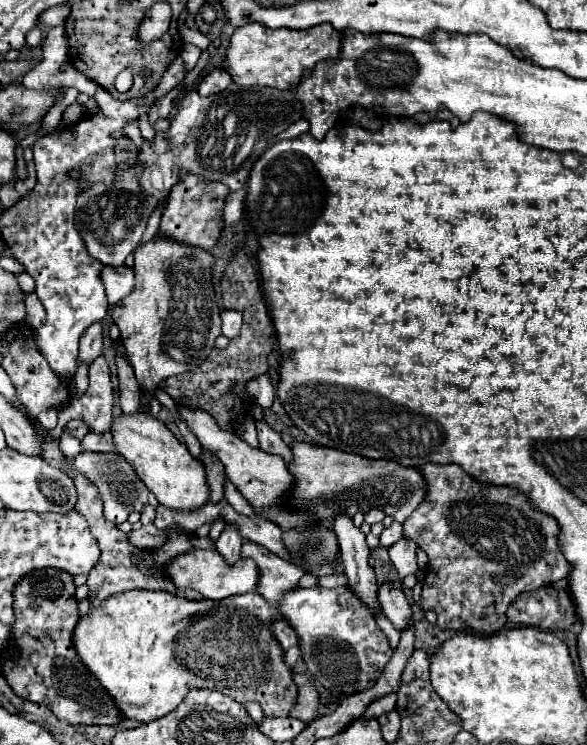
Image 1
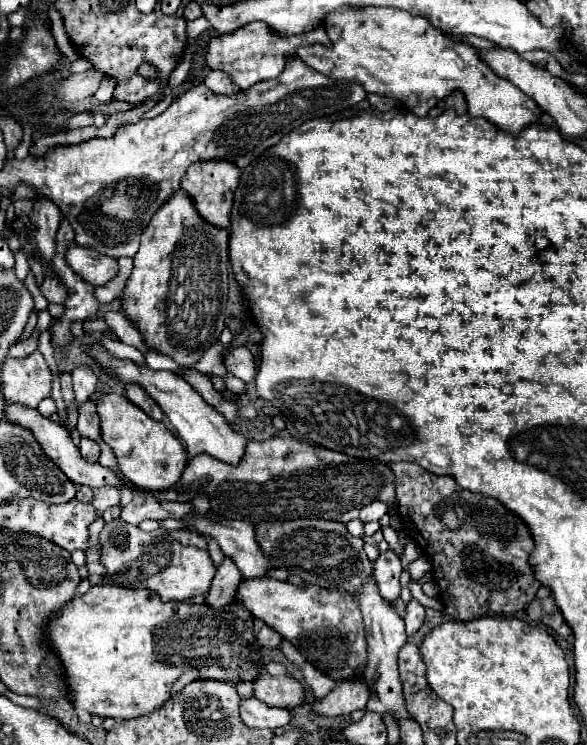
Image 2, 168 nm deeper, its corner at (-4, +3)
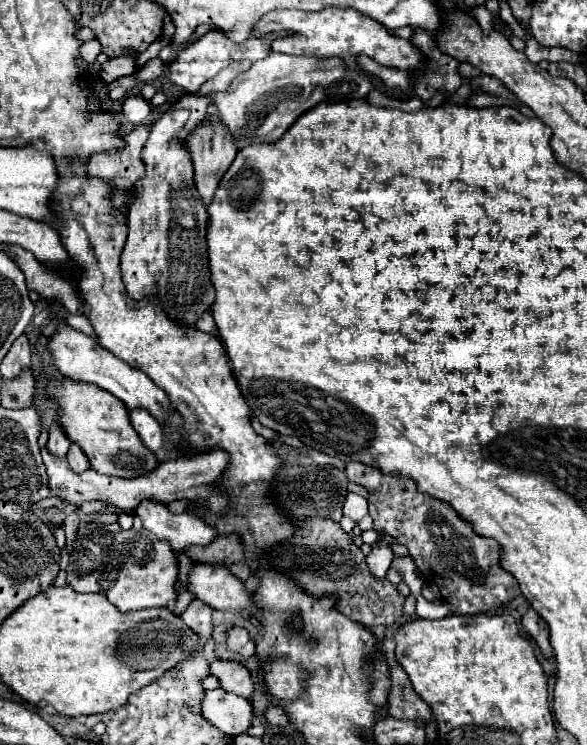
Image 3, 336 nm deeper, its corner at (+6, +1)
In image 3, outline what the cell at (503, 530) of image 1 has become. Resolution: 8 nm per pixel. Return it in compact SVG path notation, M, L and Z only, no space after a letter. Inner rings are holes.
M349 462L345 472L349 482L359 484L369 492L367 504L369 516L373 518L373 530L389 534L397 544L409 548L417 570L425 582L439 588L441 598L451 604L453 614L473 616L495 612L521 594L517 580L499 566L499 544L491 538L473 534L473 528L463 522L451 506L417 492L415 482L409 478L393 478L361 462Z

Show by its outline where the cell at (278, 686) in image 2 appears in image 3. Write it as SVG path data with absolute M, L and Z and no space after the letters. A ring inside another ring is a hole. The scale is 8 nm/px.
M215 660L209 664L211 676L219 680L223 690L249 698L253 694L253 678L249 670L233 660Z

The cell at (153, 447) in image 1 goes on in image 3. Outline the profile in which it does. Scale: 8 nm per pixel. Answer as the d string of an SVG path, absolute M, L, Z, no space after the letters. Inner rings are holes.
M49 378L45 394L57 406L57 422L65 436L85 452L95 472L119 478L137 478L151 472L159 464L155 454L143 446L133 430L125 404L107 390L69 378Z

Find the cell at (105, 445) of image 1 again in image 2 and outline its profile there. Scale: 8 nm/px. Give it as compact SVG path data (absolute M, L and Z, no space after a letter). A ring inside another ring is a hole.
M81 438L81 444L79 444L79 450L81 450L81 456L87 460L87 462L97 462L99 458L99 444L89 440L89 438Z

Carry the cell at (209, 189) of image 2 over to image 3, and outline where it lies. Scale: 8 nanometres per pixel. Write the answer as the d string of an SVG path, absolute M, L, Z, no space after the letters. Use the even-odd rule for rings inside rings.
M217 118L205 122L205 126L197 126L187 144L195 166L197 190L205 206L209 206L219 180L237 156L237 146L233 146L233 138L225 134L225 126L221 126Z

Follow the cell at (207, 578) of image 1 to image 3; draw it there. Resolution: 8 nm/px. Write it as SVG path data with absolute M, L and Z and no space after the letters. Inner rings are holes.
M83 524L73 540L67 566L67 584L75 592L101 592L121 612L155 606L173 608L177 558L167 542L157 540L149 530L123 530L115 524Z

